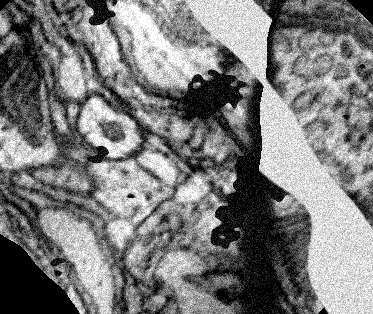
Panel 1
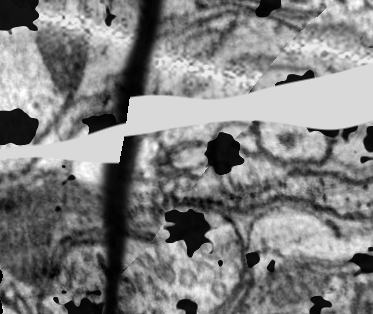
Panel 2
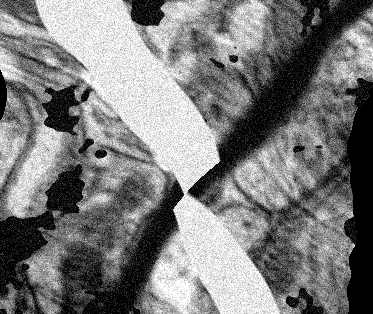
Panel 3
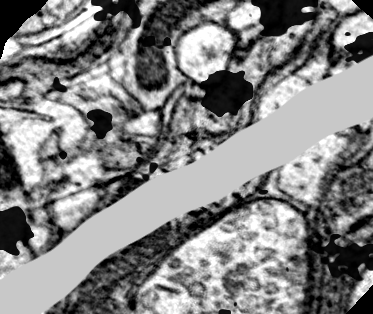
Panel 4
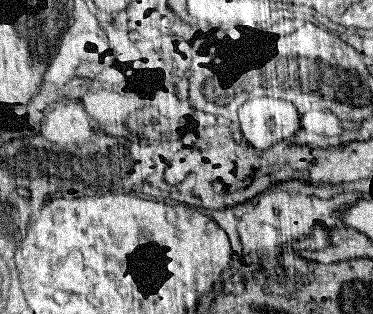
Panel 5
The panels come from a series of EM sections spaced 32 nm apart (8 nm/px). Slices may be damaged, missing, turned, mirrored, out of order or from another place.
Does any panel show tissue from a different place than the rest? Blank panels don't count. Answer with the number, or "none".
none

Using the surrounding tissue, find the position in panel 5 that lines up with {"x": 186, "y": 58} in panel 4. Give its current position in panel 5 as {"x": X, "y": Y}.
{"x": 251, "y": 112}

